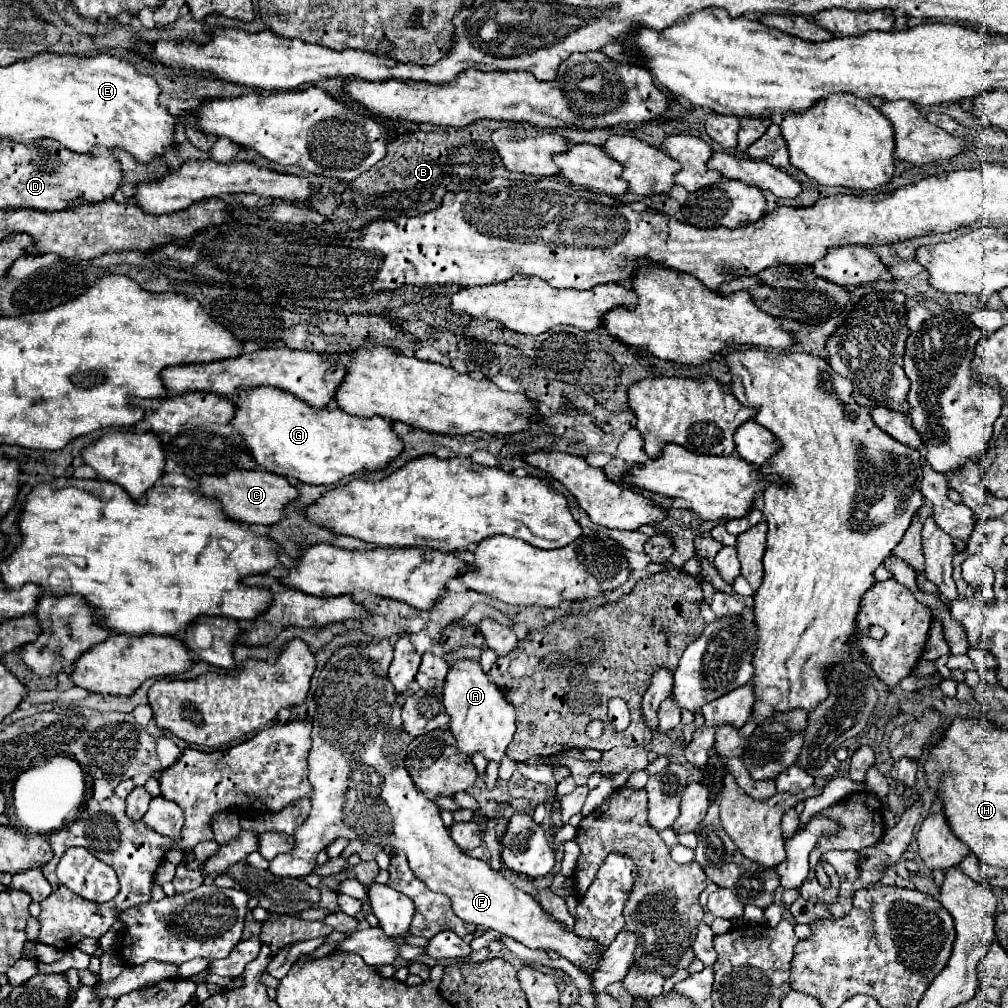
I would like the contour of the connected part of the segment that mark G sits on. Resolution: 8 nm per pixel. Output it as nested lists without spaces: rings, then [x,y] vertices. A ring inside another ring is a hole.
[[[256,386],[244,390],[244,394],[238,394],[234,398],[234,406],[236,406],[236,414],[232,418],[232,428],[244,436],[244,442],[252,452],[254,462],[268,472],[274,472],[278,476],[302,484],[332,486],[358,470],[384,468],[404,448],[400,438],[392,432],[392,424],[382,416],[360,418],[360,416],[350,416],[340,408],[330,408],[330,410],[312,408],[294,394],[272,386]]]

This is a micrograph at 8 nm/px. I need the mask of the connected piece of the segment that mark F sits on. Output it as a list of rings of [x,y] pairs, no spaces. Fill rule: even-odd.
[[[370,640],[370,642],[350,642],[340,646],[324,664],[318,686],[314,692],[316,698],[316,714],[314,714],[314,728],[312,728],[312,748],[308,756],[308,780],[314,786],[312,794],[312,812],[308,820],[294,832],[296,848],[288,854],[280,854],[270,862],[270,870],[274,876],[288,878],[288,876],[306,876],[316,868],[316,854],[332,844],[336,838],[360,838],[362,842],[380,844],[382,848],[390,848],[392,854],[404,852],[410,864],[410,870],[422,880],[432,892],[446,894],[452,900],[452,910],[458,918],[468,924],[480,928],[492,928],[502,932],[516,942],[532,950],[544,952],[558,952],[562,958],[570,960],[582,974],[594,978],[596,966],[604,956],[604,948],[588,938],[580,938],[574,930],[566,930],[562,922],[552,918],[542,910],[536,898],[526,894],[520,888],[514,888],[500,872],[492,870],[488,862],[478,860],[462,852],[456,842],[452,842],[448,828],[440,818],[438,806],[424,798],[416,784],[412,782],[404,758],[404,748],[410,746],[412,738],[402,726],[402,706],[398,704],[398,696],[392,682],[388,680],[388,668],[392,664],[392,642],[386,640]]]

